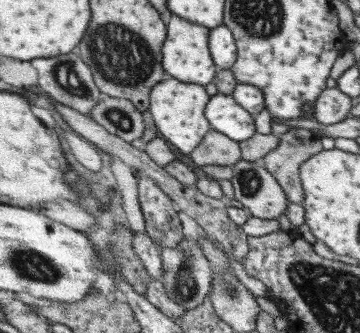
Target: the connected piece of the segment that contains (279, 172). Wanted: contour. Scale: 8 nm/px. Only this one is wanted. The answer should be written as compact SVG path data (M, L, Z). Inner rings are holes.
M290 129L279 136L277 146L260 163L278 182L289 203L301 204L304 192L299 178L303 161L322 151L320 138L303 129Z

